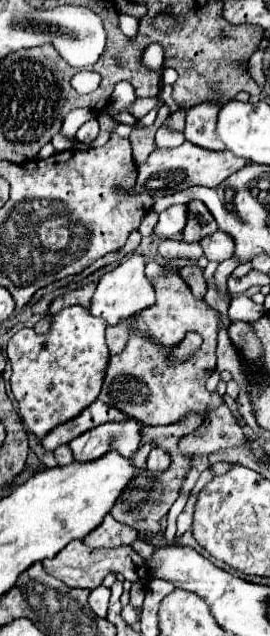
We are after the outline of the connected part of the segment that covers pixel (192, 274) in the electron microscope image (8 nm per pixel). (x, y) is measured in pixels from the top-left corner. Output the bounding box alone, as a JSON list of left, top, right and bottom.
[179,265,205,299]

